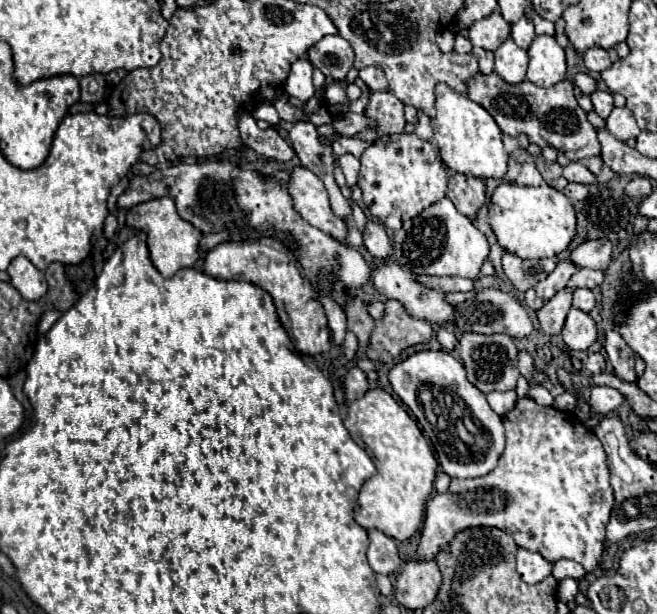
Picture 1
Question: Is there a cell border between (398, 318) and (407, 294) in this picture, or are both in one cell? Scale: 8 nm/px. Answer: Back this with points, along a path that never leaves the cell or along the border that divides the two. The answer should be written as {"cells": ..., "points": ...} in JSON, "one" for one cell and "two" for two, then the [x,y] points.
{"cells":"two","points":[[389,300],[400,302],[401,306],[409,313],[409,316],[417,320],[426,320],[437,328]]}

